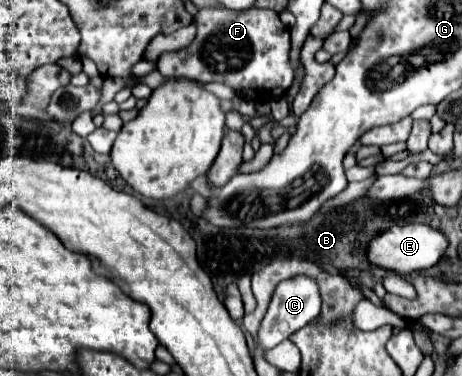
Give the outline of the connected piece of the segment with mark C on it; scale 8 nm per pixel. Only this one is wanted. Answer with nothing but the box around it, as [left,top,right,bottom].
[257,277,321,351]

